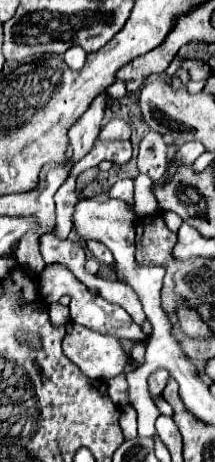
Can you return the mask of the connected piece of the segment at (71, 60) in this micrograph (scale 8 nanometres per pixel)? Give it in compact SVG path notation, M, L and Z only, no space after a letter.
M70 47L70 49L64 53L64 63L66 63L68 69L72 69L72 71L82 71L84 61L86 61L86 53L84 53L80 47Z

